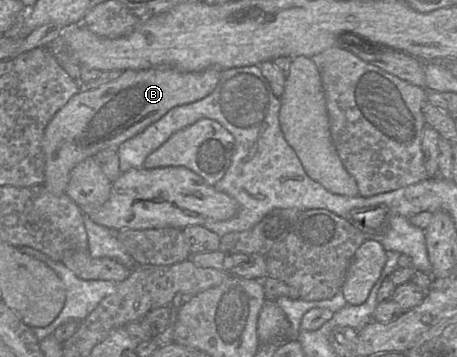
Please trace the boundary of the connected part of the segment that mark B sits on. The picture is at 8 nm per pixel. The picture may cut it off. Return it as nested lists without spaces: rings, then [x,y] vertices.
[[[172,67],[124,70],[119,78],[98,88],[80,90],[60,108],[47,124],[42,149],[45,158],[43,185],[55,194],[65,194],[72,169],[98,152],[117,150],[126,140],[141,133],[173,107],[200,100],[217,86],[221,71],[214,68],[181,72]]]

